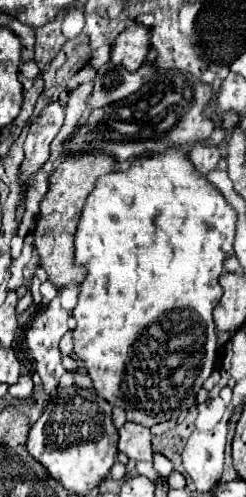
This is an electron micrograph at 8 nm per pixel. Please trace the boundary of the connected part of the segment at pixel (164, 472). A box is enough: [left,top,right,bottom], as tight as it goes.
[154,454,174,476]

